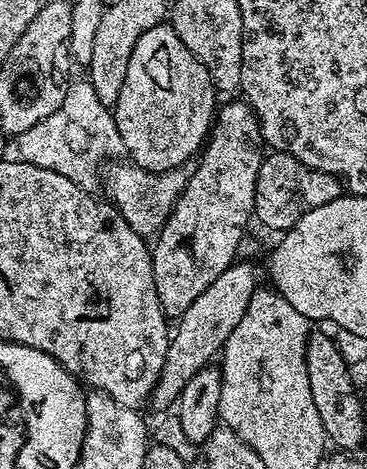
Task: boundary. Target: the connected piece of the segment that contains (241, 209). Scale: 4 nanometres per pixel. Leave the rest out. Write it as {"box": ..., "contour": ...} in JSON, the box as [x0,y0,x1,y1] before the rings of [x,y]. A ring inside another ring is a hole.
{"box":[152,100,264,319],"contour":[[[245,100],[227,101],[223,109],[221,106],[217,110],[208,140],[197,158],[198,166],[187,176],[184,191],[152,245],[156,291],[170,319],[181,317],[229,265],[235,264],[246,224],[254,217],[256,175],[260,175],[264,156],[260,123]]]}

